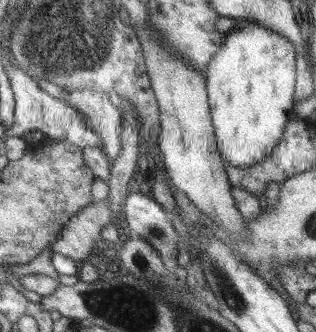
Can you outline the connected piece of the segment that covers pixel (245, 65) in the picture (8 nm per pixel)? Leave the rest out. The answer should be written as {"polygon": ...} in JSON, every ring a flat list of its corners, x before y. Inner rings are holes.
{"polygon":[[239,20,241,28,235,28,233,32,223,34,223,46,215,52,215,58,205,68,205,84,207,84,207,96,209,96,209,108,211,108,211,122,215,126,217,136,217,152,225,162,237,168,253,166,263,162,273,148,283,138,283,132,287,128,289,118,293,116,293,78,295,78,295,44,285,40,273,30,267,30,265,26]]}

